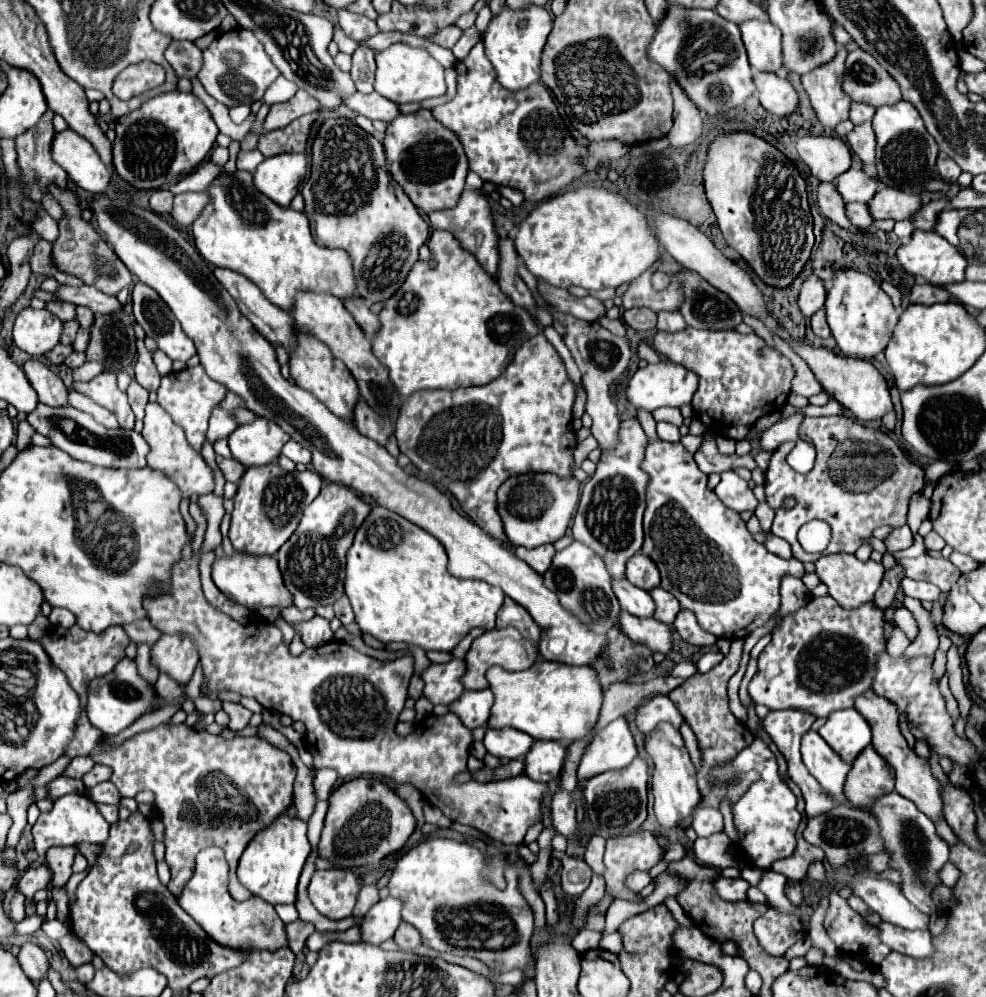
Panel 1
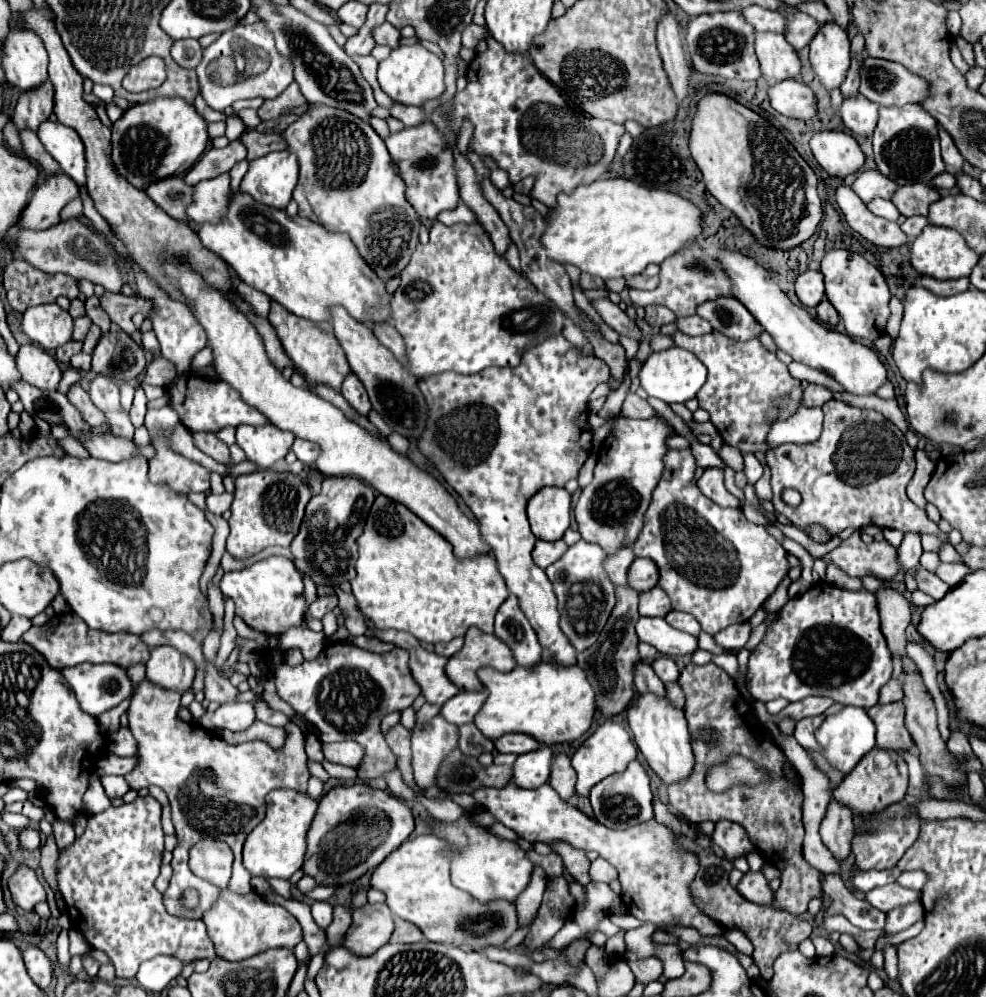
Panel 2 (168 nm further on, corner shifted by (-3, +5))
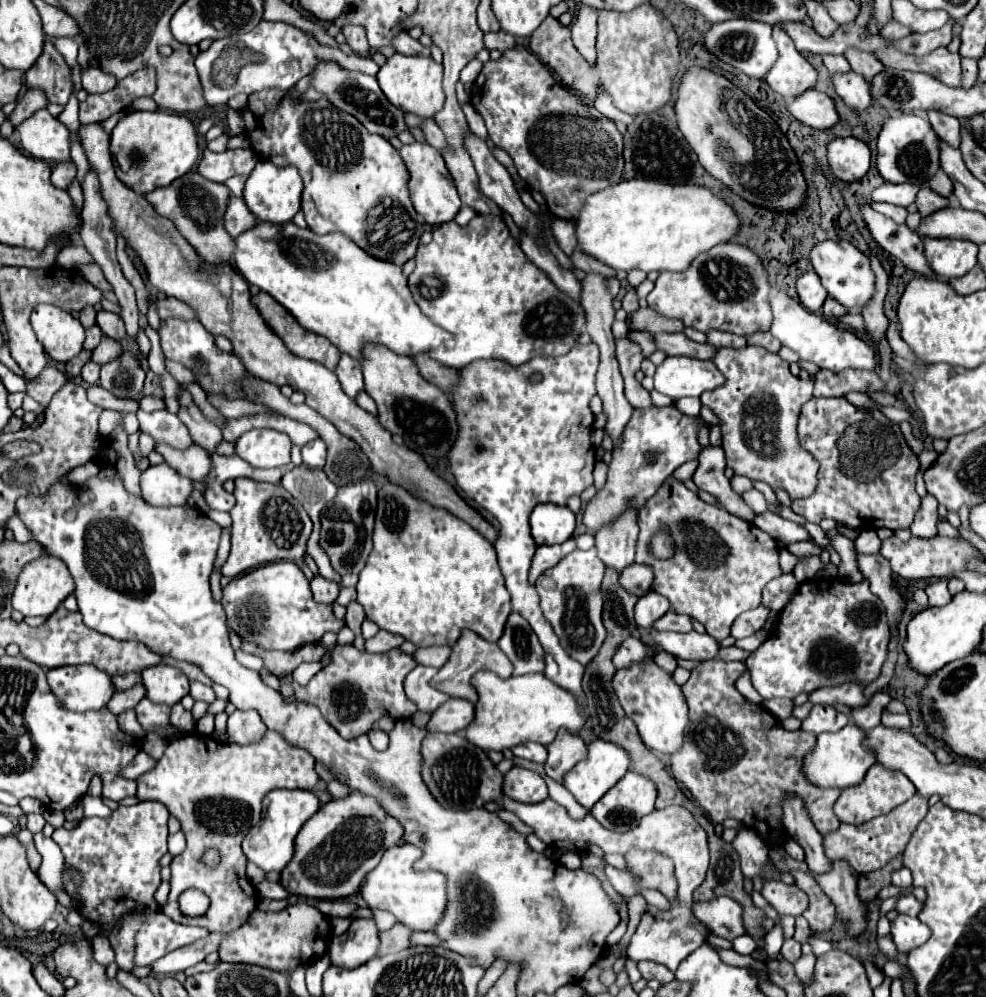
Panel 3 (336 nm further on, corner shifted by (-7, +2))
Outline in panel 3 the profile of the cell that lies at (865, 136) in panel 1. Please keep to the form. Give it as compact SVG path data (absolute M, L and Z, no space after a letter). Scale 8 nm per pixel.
M849 71L843 75L833 75L833 85L837 95L845 101L845 105L857 113L867 111L871 105L871 93L869 83L863 79L863 75Z

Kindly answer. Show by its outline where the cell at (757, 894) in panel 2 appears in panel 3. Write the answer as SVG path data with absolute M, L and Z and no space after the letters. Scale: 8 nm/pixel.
M767 879L763 881L763 889L761 895L767 899L767 903L779 913L779 915L791 915L797 917L801 915L807 905L809 899L807 895L803 895L803 891L795 885L785 885L779 879Z

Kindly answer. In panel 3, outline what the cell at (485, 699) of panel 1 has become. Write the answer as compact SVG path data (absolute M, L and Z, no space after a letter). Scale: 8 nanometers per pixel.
M449 699L431 713L431 721L427 723L429 733L457 733L463 731L475 715L475 705L465 699Z

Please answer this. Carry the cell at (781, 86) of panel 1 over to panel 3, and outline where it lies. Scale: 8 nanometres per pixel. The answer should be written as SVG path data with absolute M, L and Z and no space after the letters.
M809 89L807 93L801 93L795 99L791 99L787 103L787 111L797 121L813 129L829 129L839 119L833 99L827 93L821 93L817 89Z

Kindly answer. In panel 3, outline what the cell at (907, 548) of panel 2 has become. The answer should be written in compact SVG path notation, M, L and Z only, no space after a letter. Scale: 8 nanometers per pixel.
M927 495L921 501L921 509L915 515L913 525L909 527L911 535L919 537L919 539L933 539L937 535L937 521L939 521L939 517L937 517L937 501L933 501L933 497Z

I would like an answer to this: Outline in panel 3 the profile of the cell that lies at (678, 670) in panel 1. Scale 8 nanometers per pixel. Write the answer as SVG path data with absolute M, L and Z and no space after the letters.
M727 647L727 649L721 649L715 659L725 659L725 661L737 659L737 661L745 661L747 657L749 657L749 653L741 651L741 649L737 649L737 647Z

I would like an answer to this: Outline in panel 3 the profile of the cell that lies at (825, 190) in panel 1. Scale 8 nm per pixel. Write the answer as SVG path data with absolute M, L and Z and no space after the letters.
M861 205L859 211L871 231L871 237L881 249L903 261L909 269L923 273L925 277L933 277L933 271L923 255L923 239L913 229L909 229L905 223L899 225L893 219L879 215L869 205Z

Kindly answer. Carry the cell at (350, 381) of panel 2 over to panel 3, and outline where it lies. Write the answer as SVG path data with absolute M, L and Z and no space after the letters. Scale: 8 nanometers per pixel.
M343 355L337 369L335 369L335 375L337 375L339 383L341 383L341 389L351 399L355 399L363 391L363 375L361 375L359 359Z

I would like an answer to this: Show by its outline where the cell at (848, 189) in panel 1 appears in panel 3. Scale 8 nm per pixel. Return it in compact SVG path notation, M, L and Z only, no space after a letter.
M883 183L879 185L873 193L871 199L873 201L885 201L885 203L895 203L899 207L909 207L915 201L915 195L919 191L919 185L911 185L911 183Z

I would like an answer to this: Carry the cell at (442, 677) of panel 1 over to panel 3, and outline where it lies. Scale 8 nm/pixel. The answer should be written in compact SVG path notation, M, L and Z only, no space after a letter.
M417 665L405 679L405 693L407 697L411 697L411 701L417 705L419 711L433 713L437 707L441 707L449 699L449 695L431 687L429 683L437 671L439 671L437 667Z

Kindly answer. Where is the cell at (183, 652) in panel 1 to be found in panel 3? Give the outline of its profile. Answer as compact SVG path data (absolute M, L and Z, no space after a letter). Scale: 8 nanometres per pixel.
M159 663L155 667L147 667L141 677L147 689L147 697L153 703L175 705L185 695L189 695L189 677L171 665Z

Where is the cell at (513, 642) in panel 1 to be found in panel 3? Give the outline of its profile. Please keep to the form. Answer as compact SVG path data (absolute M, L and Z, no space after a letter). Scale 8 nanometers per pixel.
M463 631L459 641L453 645L453 653L451 653L449 661L431 679L431 685L445 691L451 697L461 697L461 699L467 699L471 703L477 703L477 691L471 685L471 677L481 669L489 669L489 671L497 673L499 677L503 677L503 679L511 677L511 673L513 673L511 661L507 659L507 655L503 655L503 651L499 649L497 643L487 643L483 637L475 635L475 631Z

